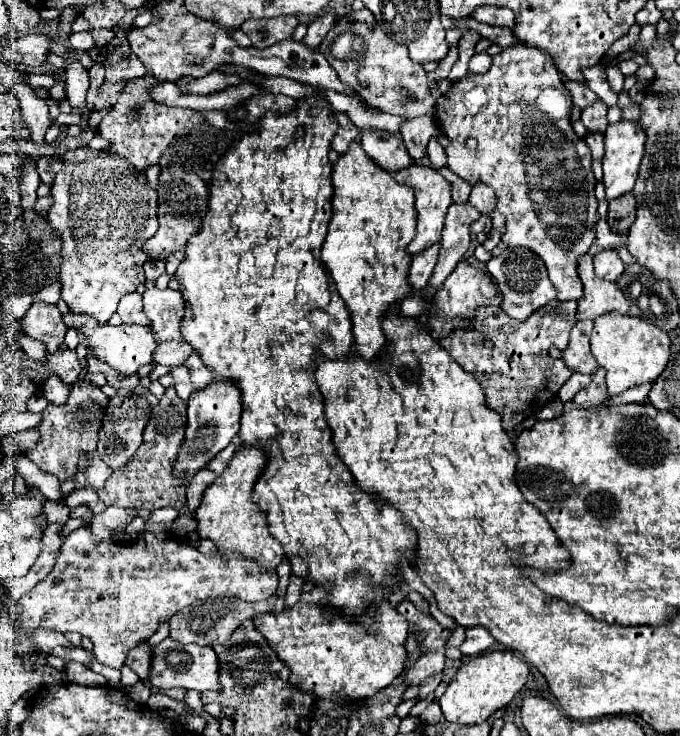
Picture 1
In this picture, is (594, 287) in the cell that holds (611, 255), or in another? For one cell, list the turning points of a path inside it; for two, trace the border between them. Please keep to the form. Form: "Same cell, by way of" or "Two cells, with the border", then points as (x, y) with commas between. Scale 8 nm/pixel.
Two cells, with the border (594, 256), (593, 260), (595, 274), (599, 278), (604, 278), (605, 280), (610, 280), (611, 282), (617, 283)

